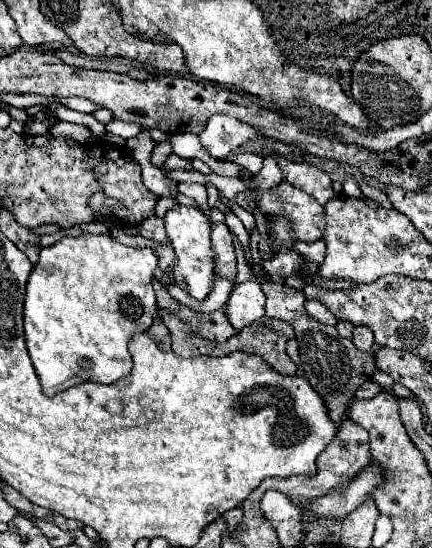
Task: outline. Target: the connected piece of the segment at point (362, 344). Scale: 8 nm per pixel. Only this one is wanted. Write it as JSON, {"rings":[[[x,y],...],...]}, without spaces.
{"rings":[[[357,326],[355,332],[353,332],[353,344],[361,350],[361,352],[367,352],[373,356],[373,344],[375,344],[375,338],[373,338],[373,332],[365,326]]]}

